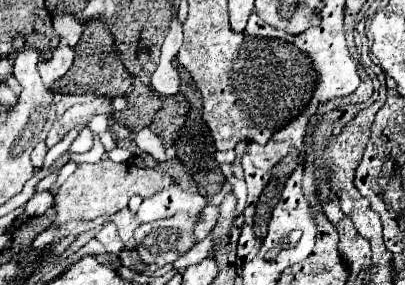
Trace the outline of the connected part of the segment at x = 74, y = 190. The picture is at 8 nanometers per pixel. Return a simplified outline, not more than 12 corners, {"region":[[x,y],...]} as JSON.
{"region":[[82,164],[60,186],[54,226],[92,220],[172,184],[166,172]]}

